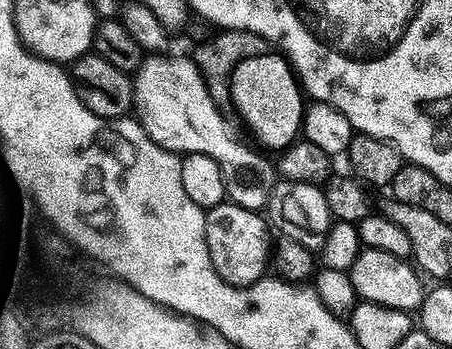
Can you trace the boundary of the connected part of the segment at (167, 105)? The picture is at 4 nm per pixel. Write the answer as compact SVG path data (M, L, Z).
M150 55L133 76L137 112L139 108L137 119L147 131L147 137L176 154L209 154L209 158L221 166L230 203L243 208L266 209L277 185L276 165L272 161L270 164L258 147L250 148L239 140L230 122L223 117L220 105L211 97L211 89L203 81L194 59L171 55Z

